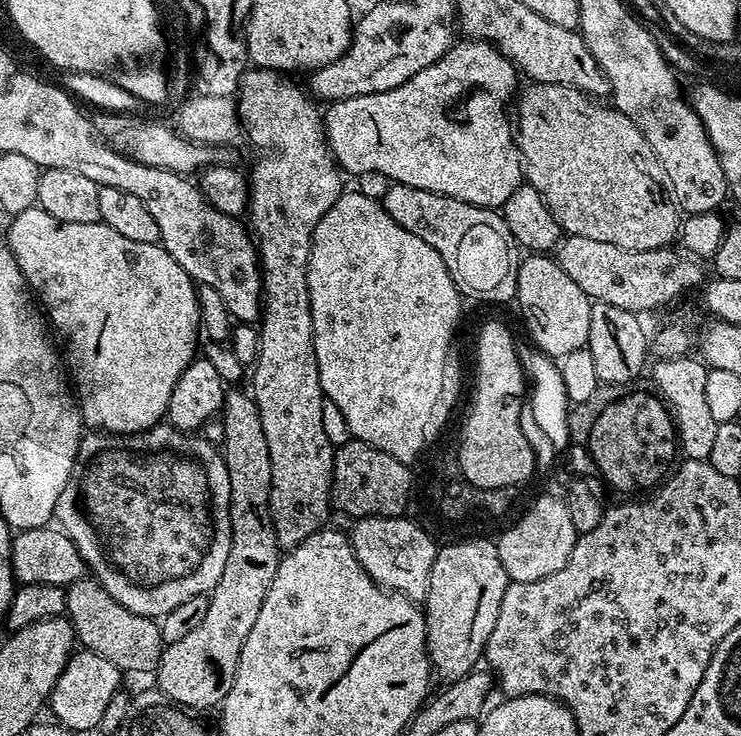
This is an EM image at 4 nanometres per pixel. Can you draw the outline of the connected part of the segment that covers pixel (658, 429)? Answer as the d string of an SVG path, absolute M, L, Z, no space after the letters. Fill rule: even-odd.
M649 392L620 395L598 414L588 431L586 449L596 463L595 471L611 491L640 494L655 489L669 475L672 459L678 456L672 413L659 395Z

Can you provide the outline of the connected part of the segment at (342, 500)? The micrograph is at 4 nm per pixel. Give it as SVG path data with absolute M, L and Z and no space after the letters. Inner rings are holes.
M355 438L336 448L332 471L331 507L351 518L361 516L404 516L412 496L412 471L409 465L390 458L386 450L378 450Z

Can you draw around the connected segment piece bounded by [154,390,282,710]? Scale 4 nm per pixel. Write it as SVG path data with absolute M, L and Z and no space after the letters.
M228 390L224 394L224 444L222 451L226 462L226 474L230 474L230 558L226 558L226 570L222 570L222 578L218 578L218 586L208 596L206 614L199 626L194 626L186 638L178 638L178 642L167 645L161 654L160 664L154 673L155 683L161 692L168 695L173 704L181 705L189 710L204 710L223 705L230 686L234 686L234 678L238 670L238 658L242 654L242 646L246 646L246 638L254 627L258 614L262 611L262 602L266 602L266 590L270 590L270 582L274 582L274 574L280 565L282 549L272 521L270 510L270 486L272 485L272 467L270 466L270 446L266 442L266 430L262 430L262 418L255 400L247 391Z

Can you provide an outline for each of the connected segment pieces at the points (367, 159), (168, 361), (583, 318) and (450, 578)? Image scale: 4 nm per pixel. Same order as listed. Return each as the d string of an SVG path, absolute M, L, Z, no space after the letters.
M464 38L461 41L461 44L460 41L453 43L448 52L442 54L442 58L438 58L438 62L434 62L426 70L418 70L418 74L414 74L414 78L410 78L410 82L402 82L402 86L394 86L394 90L382 90L382 94L362 94L358 98L338 100L331 105L330 151L332 159L340 165L341 169L349 177L355 178L367 172L377 172L382 174L385 181L388 182L414 186L418 190L430 190L439 196L458 198L458 202L466 202L474 206L495 208L497 210L503 209L506 198L510 198L510 194L514 194L514 190L518 190L518 186L525 183L524 163L520 161L520 152L516 149L514 124L510 119L510 105L518 92L518 83L516 84L518 70L487 40Z
M27 208L22 210L16 216L11 217L12 225L8 228L8 237L6 243L8 249L14 254L14 258L18 264L18 270L22 270L24 280L28 283L29 289L34 293L35 299L38 301L39 307L42 309L43 315L46 317L47 323L50 325L51 331L64 339L64 348L62 344L62 356L66 361L67 371L70 373L71 383L74 385L74 395L80 406L80 414L83 423L92 430L103 430L109 434L131 434L133 432L145 432L148 428L153 428L155 424L161 423L165 419L168 411L168 403L170 402L170 394L174 394L174 382L178 382L178 378L182 374L182 370L186 370L186 366L192 363L198 352L198 344L196 348L196 335L201 335L202 329L200 326L200 311L196 305L196 290L197 285L194 283L190 274L186 274L186 270L182 270L182 266L178 266L178 262L174 262L174 258L160 244L147 244L146 242L133 242L130 238L125 238L122 234L117 234L116 231L110 230L110 226L104 223L99 224L83 224L82 222L58 222L58 218L53 218L52 215L46 214L46 210L41 208Z
M528 254L521 259L516 283L515 303L520 303L531 343L553 358L585 347L590 334L590 310L593 301L556 265L548 254Z
M460 540L457 544L448 544L437 551L434 558L434 566L430 570L430 586L428 587L428 598L423 601L422 611L426 622L426 642L428 643L428 663L432 665L435 675L444 679L444 682L451 682L462 678L466 673L473 671L477 667L476 663L481 663L484 655L484 647L488 645L488 639L494 630L494 622L498 622L498 610L502 607L502 594L506 594L506 586L510 583L506 570L502 566L502 558L498 558L498 550L495 543L488 540Z

